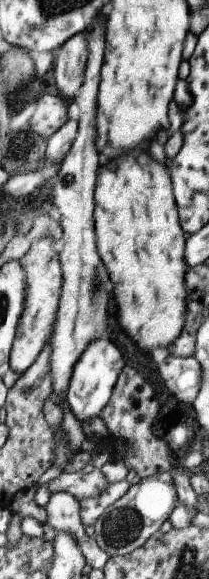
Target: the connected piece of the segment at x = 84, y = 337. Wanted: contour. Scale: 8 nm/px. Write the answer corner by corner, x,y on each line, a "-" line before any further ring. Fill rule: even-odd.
96,18
92,25
86,29
89,31
87,37
87,60
83,75
82,85
79,87
78,94
72,99
79,109
79,118
77,120
77,134
72,140
70,149
66,152
62,163
57,169
54,180
52,181
52,190
50,194
51,203
56,206
59,211
62,227
62,238
58,244
57,257
61,264
61,288
57,310
53,321
53,331
50,337
50,357
48,357
48,377
50,378
50,393
53,397
60,397
61,400
66,399
66,389
70,383
72,367
78,361
78,357
82,355
82,351
88,347
90,341
94,339
102,339
107,337
106,327
106,303
112,291
112,285
108,281
108,275
102,267
102,261
96,251
95,235
93,231
93,207
95,199
93,198
93,189
95,188
97,172
100,167
100,159
95,148
95,107
96,93
98,93
98,71
102,65
102,53
105,42
105,27
104,23
100,25

